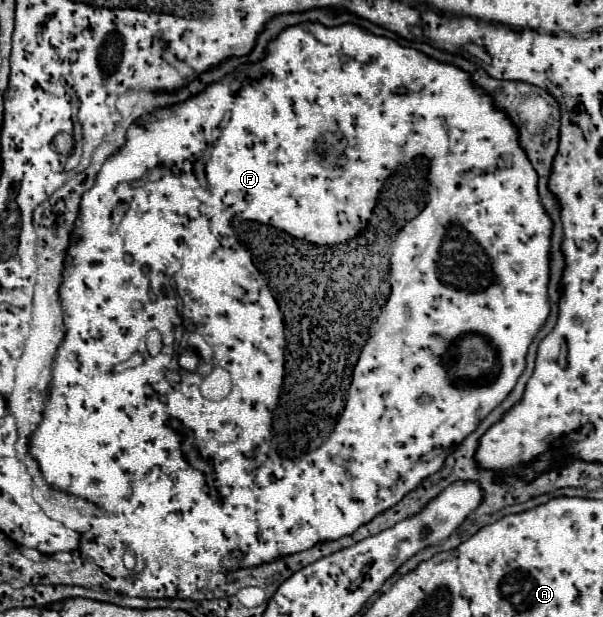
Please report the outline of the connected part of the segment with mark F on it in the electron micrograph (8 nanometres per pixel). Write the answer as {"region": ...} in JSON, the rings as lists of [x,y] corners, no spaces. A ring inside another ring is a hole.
{"region":[[[295,25],[271,41],[267,53],[257,65],[239,67],[239,73],[235,71],[223,81],[209,85],[189,101],[147,115],[143,125],[131,125],[125,145],[105,161],[95,185],[83,195],[81,215],[75,223],[59,289],[67,335],[53,363],[51,397],[43,421],[31,435],[29,453],[37,459],[49,485],[93,501],[117,519],[115,525],[103,531],[105,537],[85,537],[81,541],[85,553],[93,555],[97,563],[99,555],[123,555],[129,545],[135,555],[181,557],[181,561],[203,569],[235,571],[305,551],[319,541],[351,535],[359,525],[399,503],[425,477],[439,471],[449,451],[509,395],[525,369],[529,343],[549,315],[547,255],[553,225],[537,195],[537,173],[517,143],[517,129],[493,107],[491,97],[471,85],[465,71],[437,63],[415,49],[401,47],[393,39],[371,35],[357,25]],[[179,299],[183,303],[185,325],[193,325],[213,349],[211,361],[203,363],[199,373],[193,375],[181,371],[177,363],[171,365],[179,349],[173,335],[167,349],[171,357],[163,355],[163,351],[157,357],[149,357],[145,349],[149,329],[157,329],[163,335],[163,303],[177,305]],[[465,331],[485,335],[495,347],[501,365],[495,379],[477,385],[459,385],[447,377],[445,353]],[[133,353],[141,353],[145,363],[115,373],[113,367],[127,361]],[[213,367],[225,367],[231,373],[233,389],[225,399],[205,403],[205,397],[199,393],[199,383]],[[185,431],[195,435],[201,457],[213,461],[213,487],[201,469],[189,465],[181,449],[185,437],[179,433]]]}

